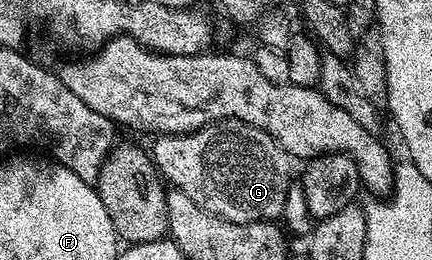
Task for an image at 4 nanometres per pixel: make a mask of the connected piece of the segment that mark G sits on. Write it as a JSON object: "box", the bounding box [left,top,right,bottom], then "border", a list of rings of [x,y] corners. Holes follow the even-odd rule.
{"box":[153,120,292,224],"border":[[[219,120],[216,124],[206,124],[195,132],[181,132],[178,136],[160,135],[155,144],[153,159],[158,168],[160,177],[170,187],[179,188],[197,206],[201,206],[209,214],[222,220],[248,224],[258,220],[278,221],[285,210],[287,190],[292,183],[291,164],[292,157],[267,132],[257,130],[240,120]],[[207,144],[219,144],[219,156],[223,159],[223,168],[215,168],[215,156],[207,152]]]}

